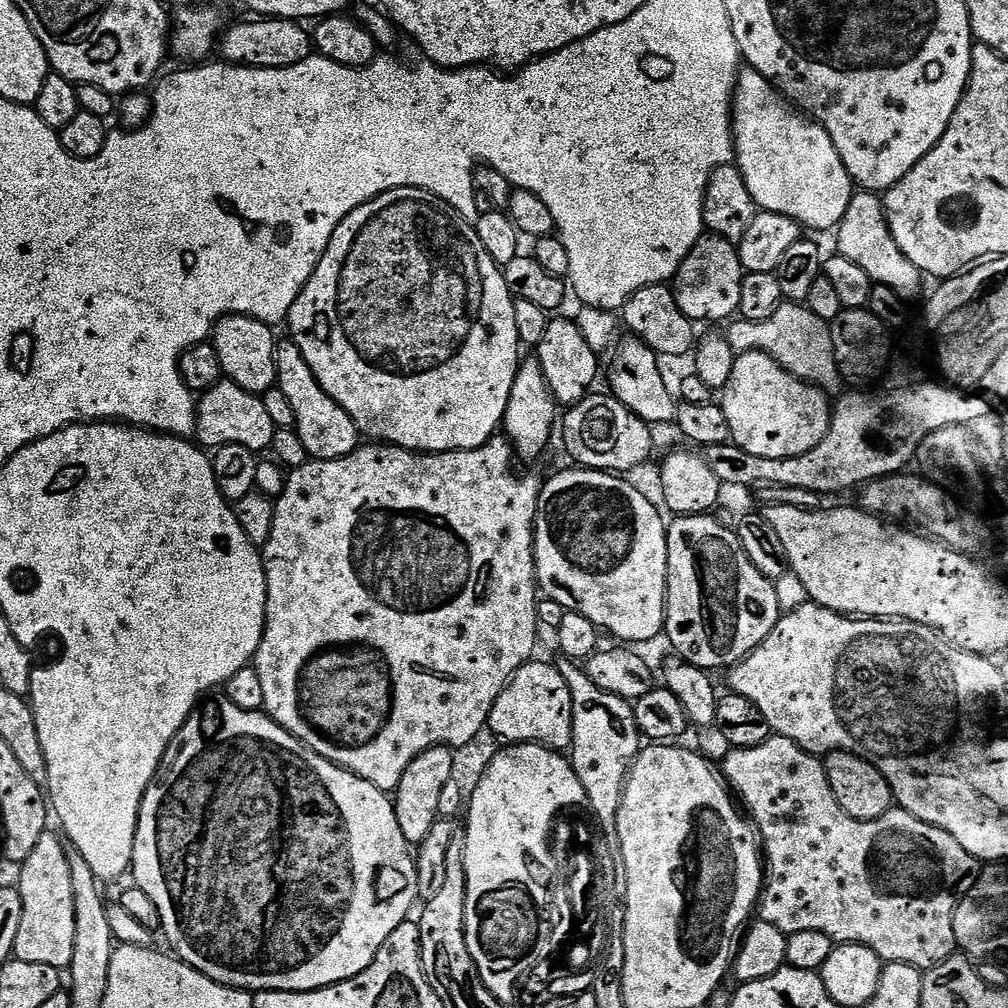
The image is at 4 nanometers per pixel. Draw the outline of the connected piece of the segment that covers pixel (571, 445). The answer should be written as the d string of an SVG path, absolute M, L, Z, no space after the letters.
M589 394L577 404L571 405L568 412L563 413L562 428L564 424L564 444L568 452L573 456L577 465L586 468L599 468L601 472L613 474L628 474L631 468L640 468L652 456L652 432L653 429L645 420L633 414L621 400L611 394L596 396Z

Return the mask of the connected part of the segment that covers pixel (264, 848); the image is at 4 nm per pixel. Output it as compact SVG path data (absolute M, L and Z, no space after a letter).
M213 695L213 700L205 699L199 705L197 711L193 712L178 730L178 734L170 742L170 746L166 750L166 754L162 758L162 762L156 771L156 777L152 780L152 785L146 790L146 794L140 803L140 817L138 818L138 826L136 827L136 837L134 838L134 854L132 855L132 867L130 871L136 876L135 887L140 888L146 894L150 894L150 902L154 902L154 906L158 906L158 914L160 915L160 928L162 932L168 935L168 940L172 943L171 951L175 953L179 959L184 960L190 967L196 968L202 974L206 974L210 978L214 978L214 982L222 982L228 984L231 988L243 988L253 994L265 992L266 990L294 990L295 992L309 992L310 990L318 990L325 988L331 984L337 984L343 980L354 978L358 974L362 974L362 970L366 970L366 966L370 966L374 962L374 958L378 954L378 950L382 950L382 946L386 942L386 938L390 938L390 934L394 934L394 930L398 930L398 926L409 919L412 903L417 903L420 887L418 886L418 874L416 873L416 858L414 855L413 845L402 834L402 826L398 826L398 818L396 817L396 805L385 793L379 788L375 788L368 780L363 780L361 776L355 776L353 772L349 772L347 768L341 768L335 759L327 760L321 753L314 748L306 747L297 736L277 724L271 716L263 711L247 712L230 702L227 695Z

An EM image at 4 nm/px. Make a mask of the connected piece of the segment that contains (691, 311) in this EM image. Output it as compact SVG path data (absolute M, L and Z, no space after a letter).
M711 234L701 236L688 257L680 263L680 269L674 277L676 301L682 314L686 314L694 322L731 321L740 310L745 275L737 245L733 241Z

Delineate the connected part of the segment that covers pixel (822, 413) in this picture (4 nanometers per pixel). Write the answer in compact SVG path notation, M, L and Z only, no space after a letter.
M749 350L741 352L734 362L734 370L730 370L730 382L722 390L722 407L726 414L726 422L730 426L731 443L738 445L750 454L758 454L758 458L794 458L798 454L806 454L826 438L828 427L832 421L833 405L823 391L815 384L787 372L768 352Z

